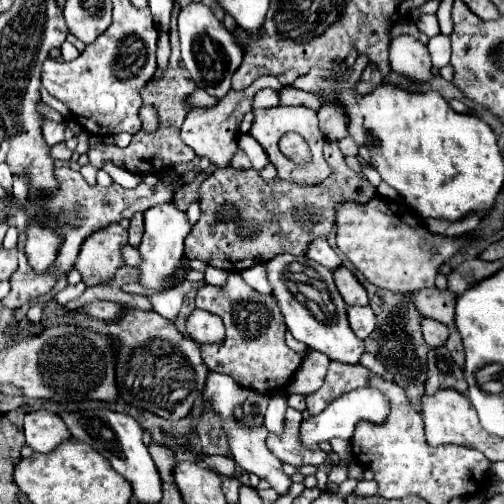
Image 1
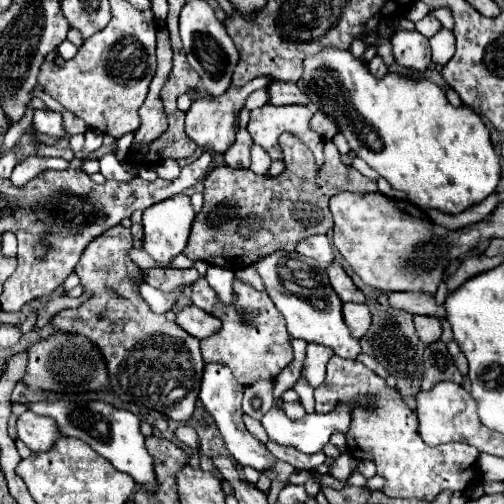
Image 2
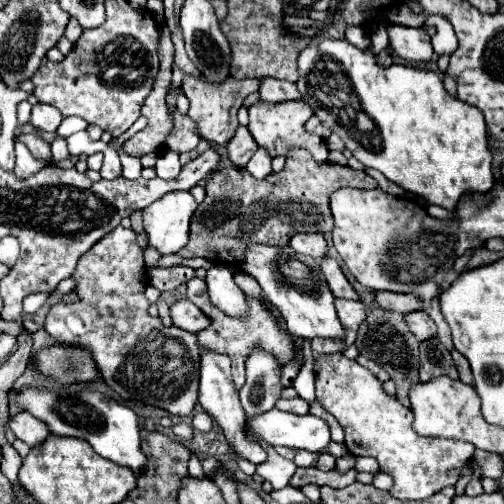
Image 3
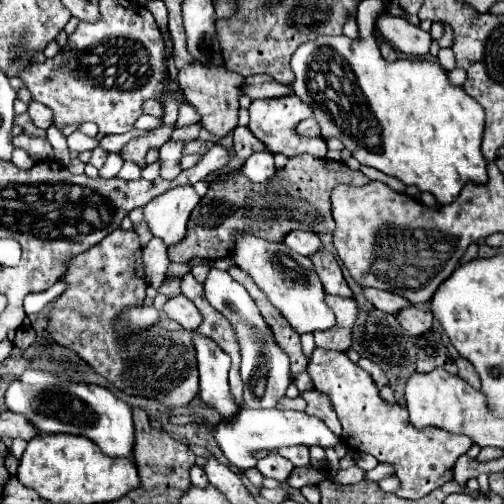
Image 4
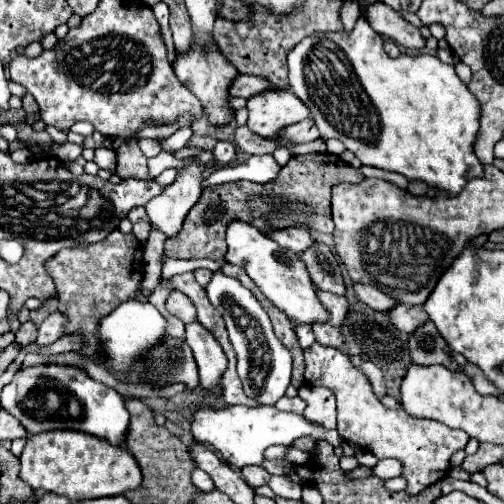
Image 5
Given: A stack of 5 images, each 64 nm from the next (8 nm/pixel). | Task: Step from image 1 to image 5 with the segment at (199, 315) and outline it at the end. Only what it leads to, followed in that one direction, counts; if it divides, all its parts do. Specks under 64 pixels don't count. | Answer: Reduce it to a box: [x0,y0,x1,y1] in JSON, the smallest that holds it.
[166,290,196,324]

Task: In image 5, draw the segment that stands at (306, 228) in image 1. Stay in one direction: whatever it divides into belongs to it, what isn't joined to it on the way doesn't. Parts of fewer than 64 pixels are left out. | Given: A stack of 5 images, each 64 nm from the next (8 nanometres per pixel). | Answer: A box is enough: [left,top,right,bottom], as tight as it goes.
[164,152,364,263]

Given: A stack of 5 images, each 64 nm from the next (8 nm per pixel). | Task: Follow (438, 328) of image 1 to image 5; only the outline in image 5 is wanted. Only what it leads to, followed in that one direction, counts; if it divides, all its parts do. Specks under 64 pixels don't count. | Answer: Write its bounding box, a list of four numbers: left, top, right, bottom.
[388,304,428,334]

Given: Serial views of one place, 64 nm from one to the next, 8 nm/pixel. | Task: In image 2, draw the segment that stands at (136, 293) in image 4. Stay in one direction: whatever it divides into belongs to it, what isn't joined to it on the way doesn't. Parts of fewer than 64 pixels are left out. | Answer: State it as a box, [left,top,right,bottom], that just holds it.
[50,224,204,422]

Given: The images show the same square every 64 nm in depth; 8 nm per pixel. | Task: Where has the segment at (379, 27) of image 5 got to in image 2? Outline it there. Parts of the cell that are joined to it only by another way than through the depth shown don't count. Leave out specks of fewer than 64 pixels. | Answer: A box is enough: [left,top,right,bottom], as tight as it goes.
[390,30,430,70]

